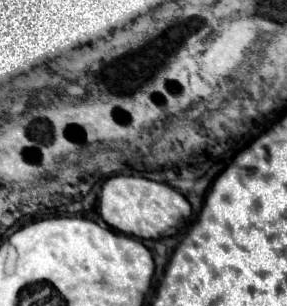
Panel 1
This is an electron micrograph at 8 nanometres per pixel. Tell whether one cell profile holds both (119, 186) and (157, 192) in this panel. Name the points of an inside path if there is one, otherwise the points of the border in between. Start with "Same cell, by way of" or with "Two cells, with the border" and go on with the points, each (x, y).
Same cell, by way of (138, 184)

